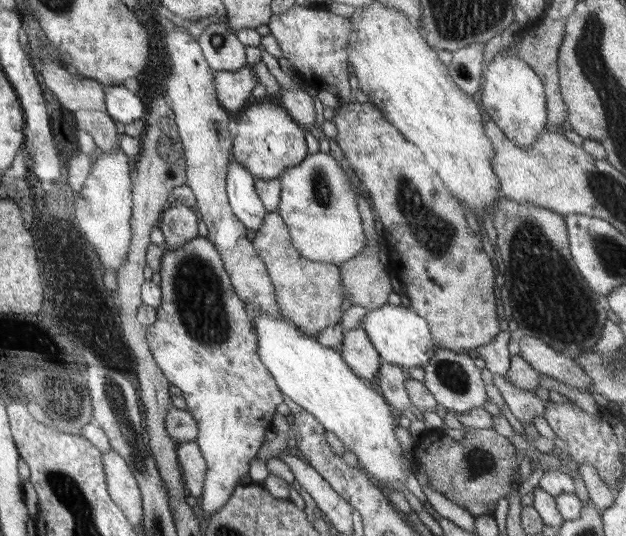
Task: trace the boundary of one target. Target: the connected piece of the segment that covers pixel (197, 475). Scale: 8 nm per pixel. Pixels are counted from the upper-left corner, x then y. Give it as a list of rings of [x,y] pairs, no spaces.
[[[195,441],[179,443],[175,453],[180,471],[183,473],[185,489],[191,497],[200,497],[207,467]]]

